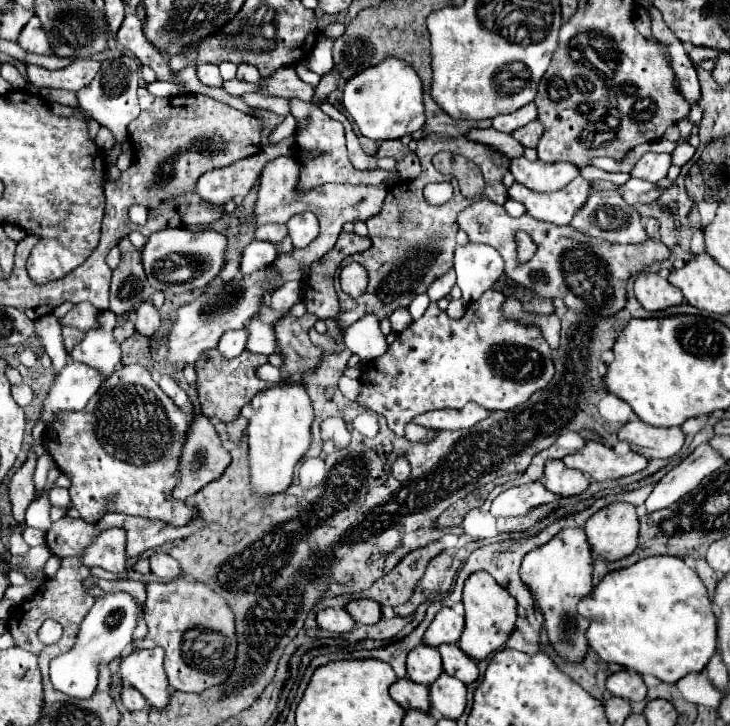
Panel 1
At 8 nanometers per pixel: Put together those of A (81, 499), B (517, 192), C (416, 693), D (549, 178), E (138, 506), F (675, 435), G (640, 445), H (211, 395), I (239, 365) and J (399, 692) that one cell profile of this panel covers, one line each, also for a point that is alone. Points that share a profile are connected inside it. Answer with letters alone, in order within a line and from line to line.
A E
B
C J
D
F G
H I

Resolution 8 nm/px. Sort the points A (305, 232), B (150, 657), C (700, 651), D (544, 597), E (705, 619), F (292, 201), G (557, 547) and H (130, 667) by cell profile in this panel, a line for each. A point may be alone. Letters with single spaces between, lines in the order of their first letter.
A
B H
C E
D G
F

